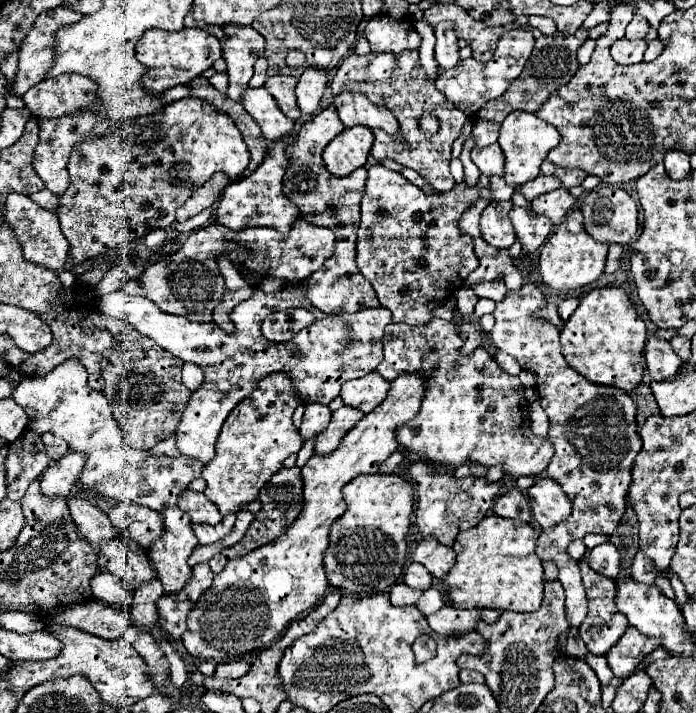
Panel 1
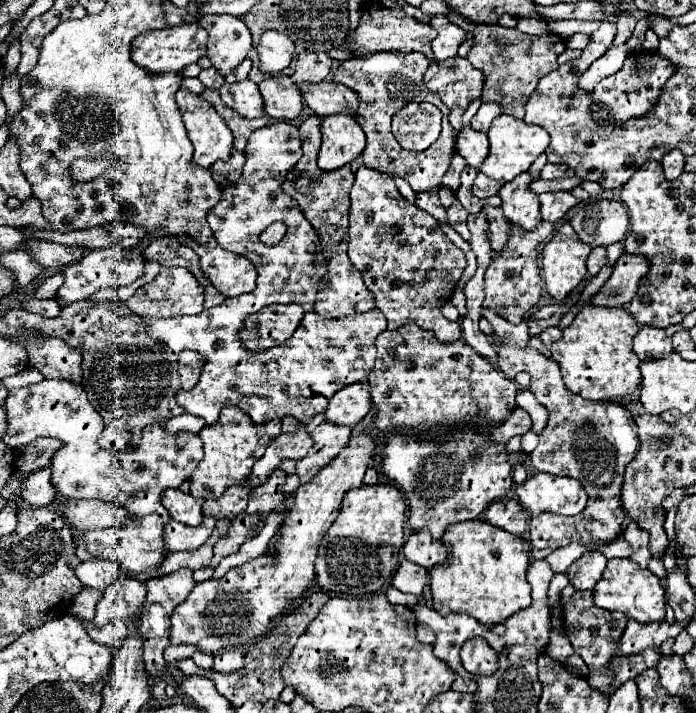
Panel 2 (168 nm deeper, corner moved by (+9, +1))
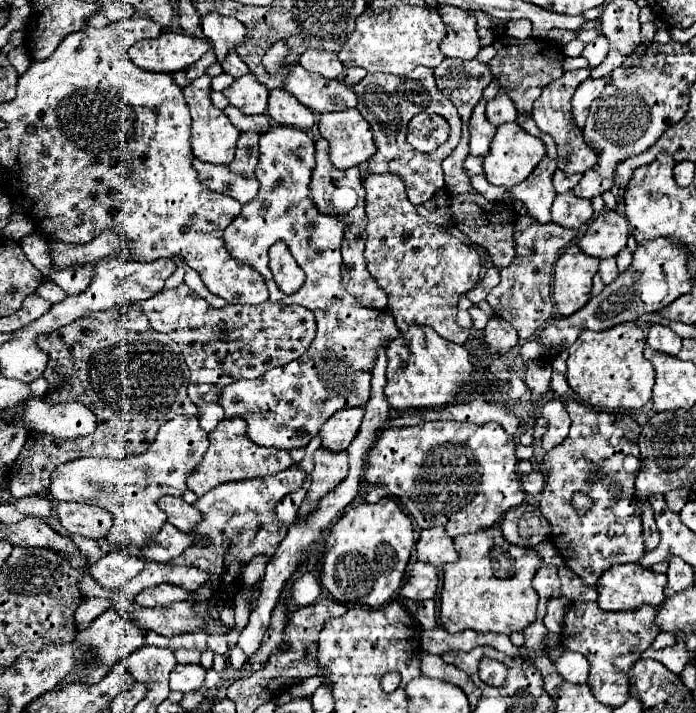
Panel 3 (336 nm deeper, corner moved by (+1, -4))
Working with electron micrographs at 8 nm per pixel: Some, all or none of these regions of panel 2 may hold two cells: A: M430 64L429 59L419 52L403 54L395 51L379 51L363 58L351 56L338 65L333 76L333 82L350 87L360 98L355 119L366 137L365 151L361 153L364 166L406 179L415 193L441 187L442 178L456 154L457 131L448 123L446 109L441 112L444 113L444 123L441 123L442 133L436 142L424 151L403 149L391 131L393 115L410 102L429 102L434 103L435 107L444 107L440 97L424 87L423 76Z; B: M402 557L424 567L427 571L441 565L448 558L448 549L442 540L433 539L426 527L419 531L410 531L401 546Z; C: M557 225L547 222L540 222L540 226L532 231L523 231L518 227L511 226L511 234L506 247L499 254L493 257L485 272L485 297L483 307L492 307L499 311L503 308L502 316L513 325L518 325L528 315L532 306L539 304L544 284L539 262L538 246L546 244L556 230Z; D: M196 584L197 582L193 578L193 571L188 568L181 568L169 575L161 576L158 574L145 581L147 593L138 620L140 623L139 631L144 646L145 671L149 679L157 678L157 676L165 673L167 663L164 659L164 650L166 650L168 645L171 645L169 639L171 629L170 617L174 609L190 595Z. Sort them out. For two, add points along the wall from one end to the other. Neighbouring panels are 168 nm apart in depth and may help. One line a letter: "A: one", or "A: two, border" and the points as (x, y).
A: one
B: one
C: one
D: one

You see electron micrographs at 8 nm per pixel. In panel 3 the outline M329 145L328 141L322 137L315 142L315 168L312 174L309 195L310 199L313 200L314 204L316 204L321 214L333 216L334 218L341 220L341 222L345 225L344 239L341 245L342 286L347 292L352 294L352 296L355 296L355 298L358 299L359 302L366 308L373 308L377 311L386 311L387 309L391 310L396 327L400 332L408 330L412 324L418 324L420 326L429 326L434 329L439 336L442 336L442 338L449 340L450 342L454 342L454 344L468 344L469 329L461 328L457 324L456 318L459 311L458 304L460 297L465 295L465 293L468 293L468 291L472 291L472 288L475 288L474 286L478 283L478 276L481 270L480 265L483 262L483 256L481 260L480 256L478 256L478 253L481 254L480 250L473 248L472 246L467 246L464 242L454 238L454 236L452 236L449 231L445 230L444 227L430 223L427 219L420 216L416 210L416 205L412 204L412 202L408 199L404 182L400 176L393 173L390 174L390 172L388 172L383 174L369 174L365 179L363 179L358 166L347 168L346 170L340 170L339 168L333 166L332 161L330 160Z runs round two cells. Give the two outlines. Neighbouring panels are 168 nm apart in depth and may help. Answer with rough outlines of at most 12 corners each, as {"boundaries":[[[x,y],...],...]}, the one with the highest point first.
{"boundaries":[[[315,142],[310,199],[345,225],[342,286],[366,308],[387,294],[365,260],[368,223],[358,166],[340,170]],[[397,174],[363,179],[365,260],[398,331],[468,344],[480,250],[418,214]]]}

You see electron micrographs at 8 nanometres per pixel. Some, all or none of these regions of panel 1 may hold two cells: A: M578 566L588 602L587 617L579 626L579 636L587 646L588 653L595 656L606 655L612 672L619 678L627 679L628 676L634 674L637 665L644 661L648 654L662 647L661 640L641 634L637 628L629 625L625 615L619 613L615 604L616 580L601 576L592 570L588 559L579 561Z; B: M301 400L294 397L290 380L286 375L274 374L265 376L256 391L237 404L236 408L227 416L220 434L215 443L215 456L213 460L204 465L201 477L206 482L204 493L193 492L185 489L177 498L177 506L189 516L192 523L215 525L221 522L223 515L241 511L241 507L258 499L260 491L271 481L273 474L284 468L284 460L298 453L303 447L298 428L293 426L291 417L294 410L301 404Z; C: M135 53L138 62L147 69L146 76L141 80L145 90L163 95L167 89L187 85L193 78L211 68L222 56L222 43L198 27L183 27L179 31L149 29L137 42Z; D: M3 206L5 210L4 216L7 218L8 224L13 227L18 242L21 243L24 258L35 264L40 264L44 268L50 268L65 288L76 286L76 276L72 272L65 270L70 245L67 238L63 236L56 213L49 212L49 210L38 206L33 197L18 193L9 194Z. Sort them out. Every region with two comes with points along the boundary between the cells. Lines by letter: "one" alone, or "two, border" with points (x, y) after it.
A: two, border (630, 625), (606, 652), (606, 655)
B: two, border (204, 493), (216, 505), (222, 515)
C: one
D: one

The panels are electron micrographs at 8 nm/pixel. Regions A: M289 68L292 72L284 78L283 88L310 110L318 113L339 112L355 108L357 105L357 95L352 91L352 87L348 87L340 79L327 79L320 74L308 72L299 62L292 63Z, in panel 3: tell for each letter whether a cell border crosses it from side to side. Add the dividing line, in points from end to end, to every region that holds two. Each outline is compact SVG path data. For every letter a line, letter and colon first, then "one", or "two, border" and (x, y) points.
A: one

